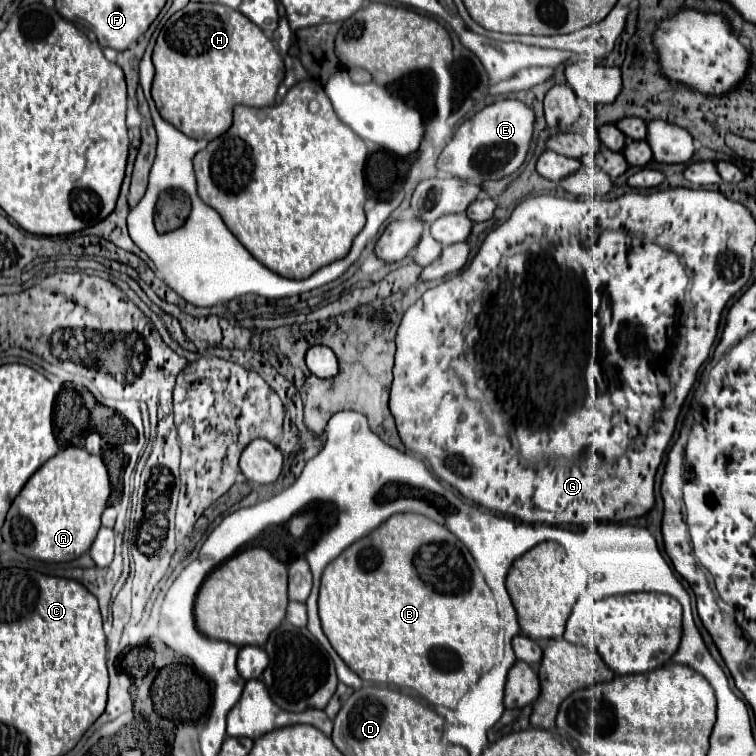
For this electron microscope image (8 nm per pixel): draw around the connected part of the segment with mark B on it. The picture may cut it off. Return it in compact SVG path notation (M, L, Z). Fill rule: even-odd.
M394 514L332 560L320 584L322 630L338 656L362 680L416 690L434 706L456 708L466 690L494 666L498 612L494 596L468 548L422 514Z

